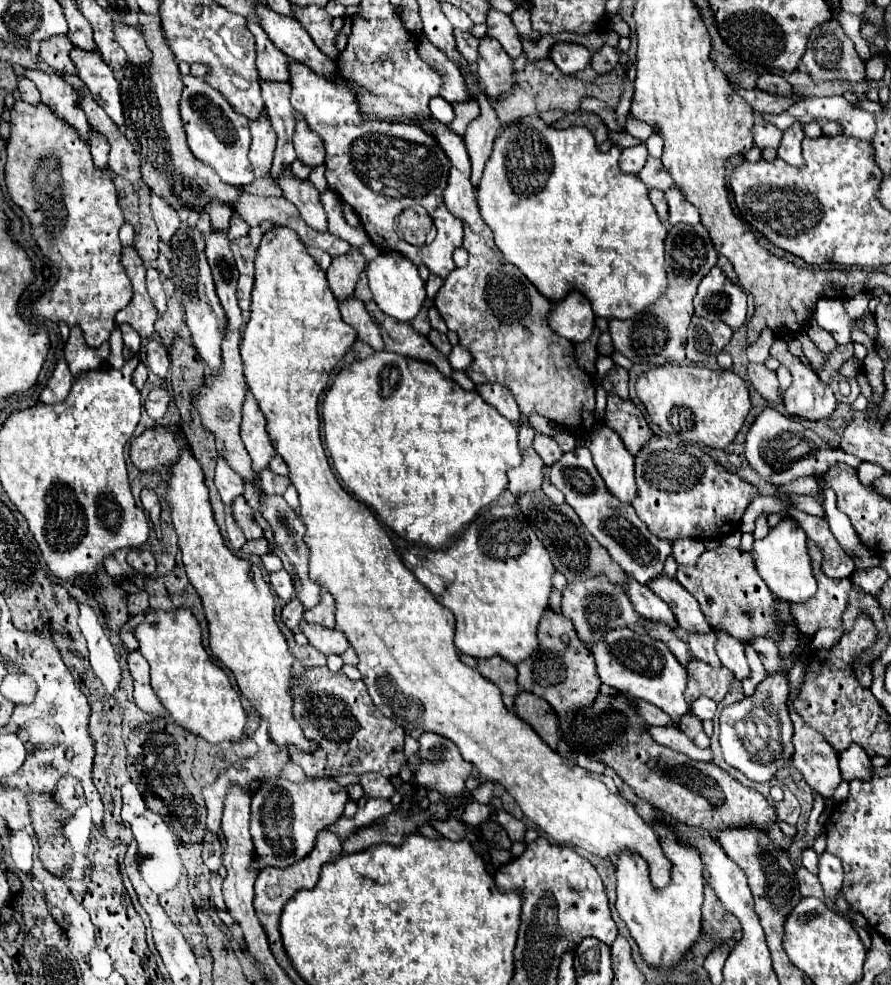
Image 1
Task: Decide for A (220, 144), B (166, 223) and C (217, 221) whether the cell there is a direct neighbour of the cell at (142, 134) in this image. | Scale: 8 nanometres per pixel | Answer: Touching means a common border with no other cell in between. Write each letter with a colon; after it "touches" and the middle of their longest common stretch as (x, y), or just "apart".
A: touches (189, 146)
B: touches (166, 201)
C: touches (217, 199)

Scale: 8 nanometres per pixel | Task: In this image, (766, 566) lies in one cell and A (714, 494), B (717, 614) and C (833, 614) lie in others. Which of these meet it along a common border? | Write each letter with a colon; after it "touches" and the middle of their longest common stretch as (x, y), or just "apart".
A: apart
B: touches (761, 577)
C: touches (812, 574)

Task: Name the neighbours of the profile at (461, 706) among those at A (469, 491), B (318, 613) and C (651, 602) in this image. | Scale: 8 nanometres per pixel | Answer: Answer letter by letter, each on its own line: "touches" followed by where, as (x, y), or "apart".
A: touches (333, 468)
B: touches (334, 604)
C: apart

